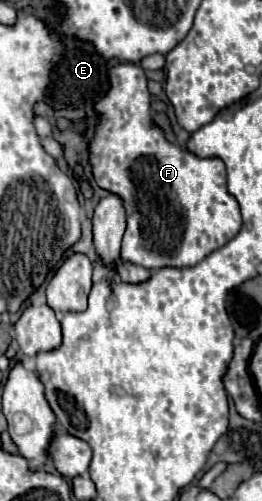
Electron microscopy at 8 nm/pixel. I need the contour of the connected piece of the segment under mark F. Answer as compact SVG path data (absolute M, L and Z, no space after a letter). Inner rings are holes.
M120 63L110 69L110 91L96 103L100 123L90 143L90 161L94 181L120 195L126 201L128 227L122 239L122 259L142 265L146 269L160 269L162 265L196 265L214 249L220 249L242 227L240 209L234 197L226 193L226 169L218 159L200 159L176 145L168 143L158 127L150 121L150 93L142 67L134 63Z

